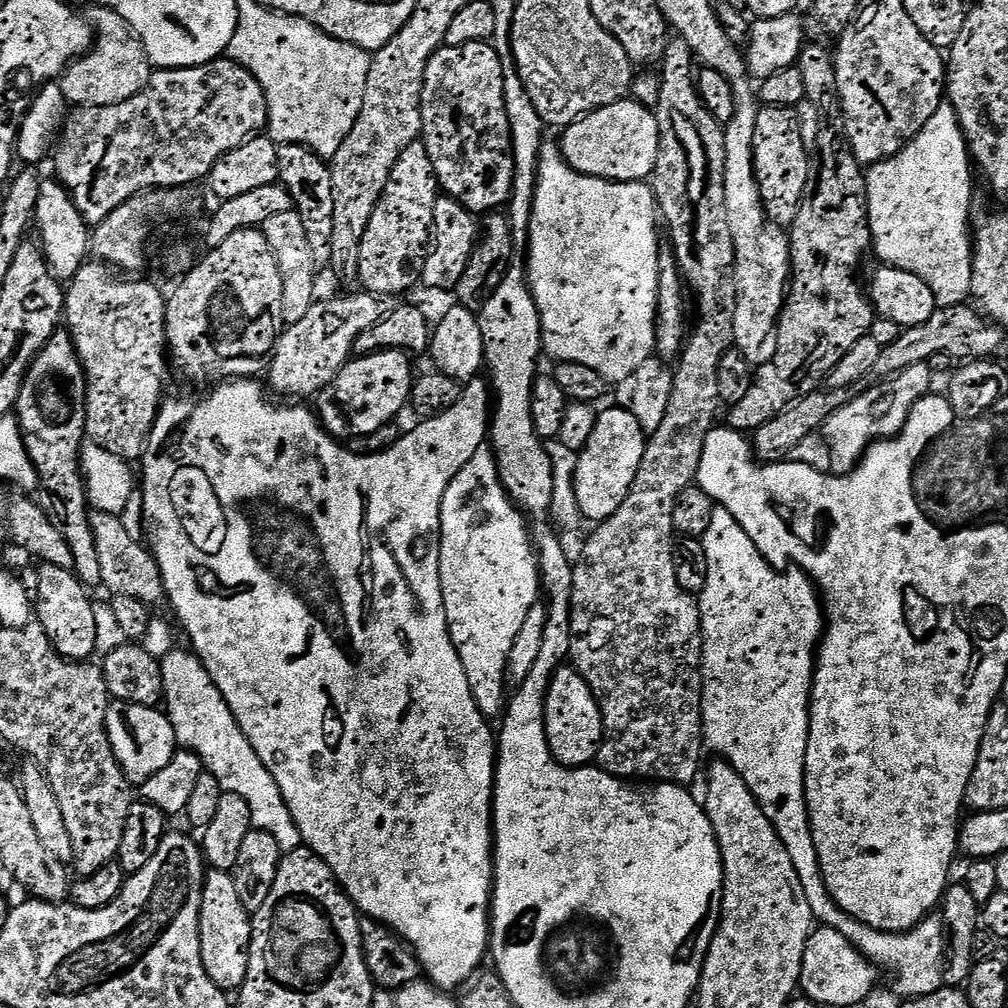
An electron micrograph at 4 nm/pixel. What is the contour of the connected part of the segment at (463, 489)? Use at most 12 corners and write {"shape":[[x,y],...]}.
{"shape":[[479,448],[440,503],[448,633],[485,717],[542,592]]}

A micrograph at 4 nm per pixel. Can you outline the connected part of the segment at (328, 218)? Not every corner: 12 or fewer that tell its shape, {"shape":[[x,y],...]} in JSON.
{"shape":[[281,144],[278,183],[327,261],[332,234],[329,165],[302,144]]}

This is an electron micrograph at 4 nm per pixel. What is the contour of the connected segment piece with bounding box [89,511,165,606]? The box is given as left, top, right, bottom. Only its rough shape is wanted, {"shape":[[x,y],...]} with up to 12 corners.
{"shape":[[89,515],[101,587],[165,599],[151,551],[117,515]]}

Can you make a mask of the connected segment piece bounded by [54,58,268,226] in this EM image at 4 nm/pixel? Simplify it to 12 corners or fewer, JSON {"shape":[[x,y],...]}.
{"shape":[[231,58],[76,108],[54,176],[92,226],[268,123]]}

